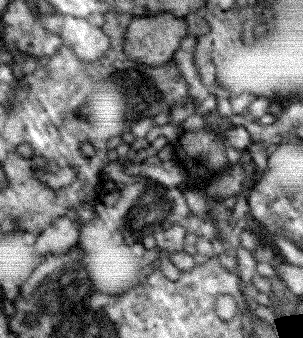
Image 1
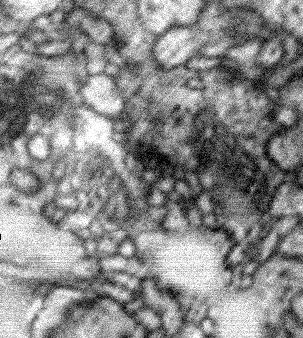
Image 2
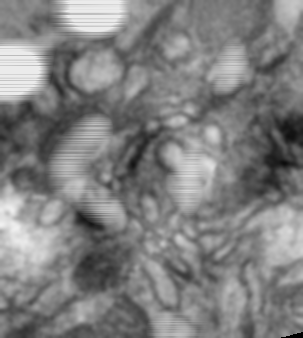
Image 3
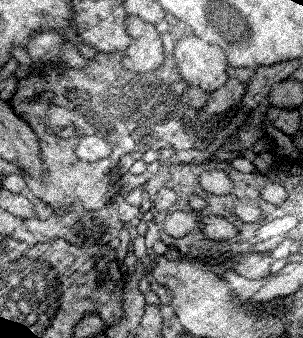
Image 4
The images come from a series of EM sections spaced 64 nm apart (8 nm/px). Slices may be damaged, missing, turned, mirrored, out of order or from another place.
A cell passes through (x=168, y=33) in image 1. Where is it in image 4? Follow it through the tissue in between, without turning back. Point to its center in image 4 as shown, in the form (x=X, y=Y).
(x=199, y=61)

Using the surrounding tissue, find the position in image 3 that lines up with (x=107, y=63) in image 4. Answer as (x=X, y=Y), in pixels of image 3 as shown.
(x=25, y=132)

